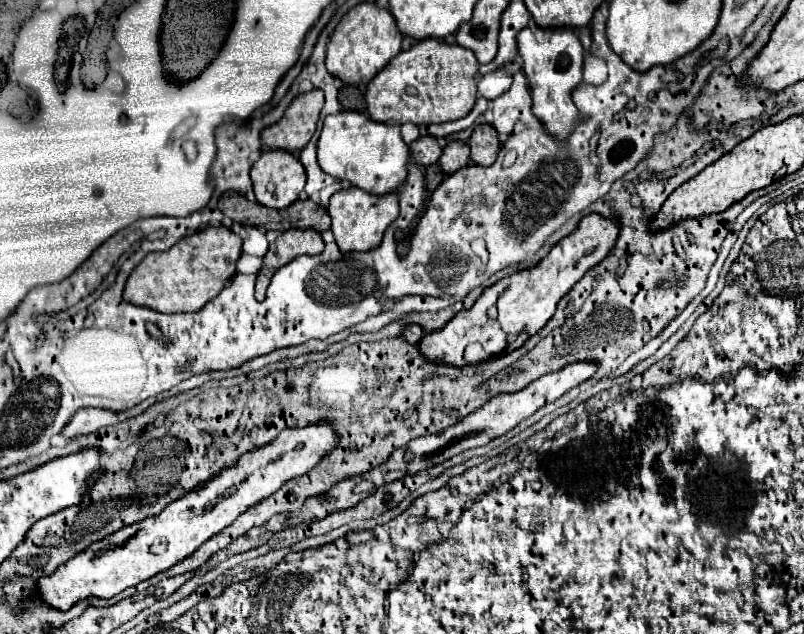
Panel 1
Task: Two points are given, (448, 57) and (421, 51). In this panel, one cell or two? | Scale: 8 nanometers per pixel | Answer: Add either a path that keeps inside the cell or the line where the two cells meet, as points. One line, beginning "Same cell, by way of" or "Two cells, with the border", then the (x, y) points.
Same cell, by way of (435, 50)

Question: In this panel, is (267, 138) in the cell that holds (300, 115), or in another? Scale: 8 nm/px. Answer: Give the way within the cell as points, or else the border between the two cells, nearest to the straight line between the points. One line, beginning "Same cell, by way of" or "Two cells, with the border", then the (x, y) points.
Same cell, by way of (283, 126)

